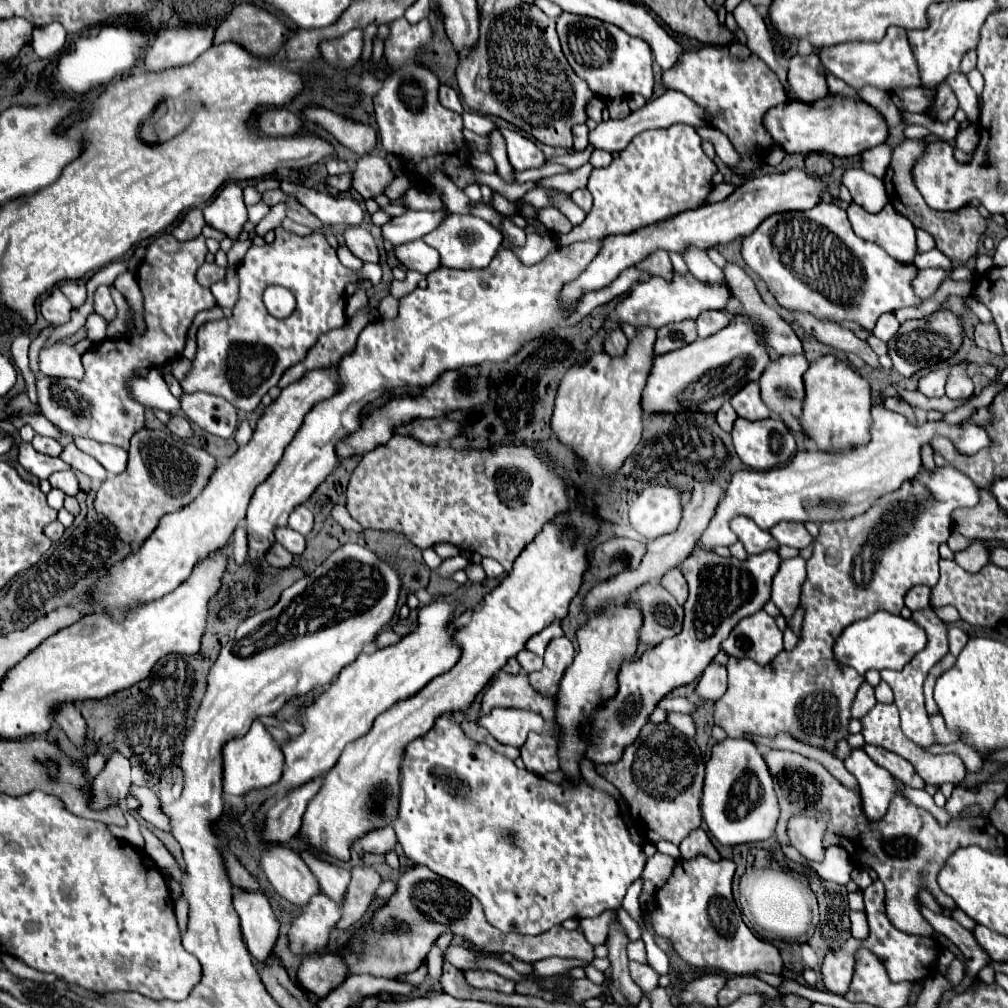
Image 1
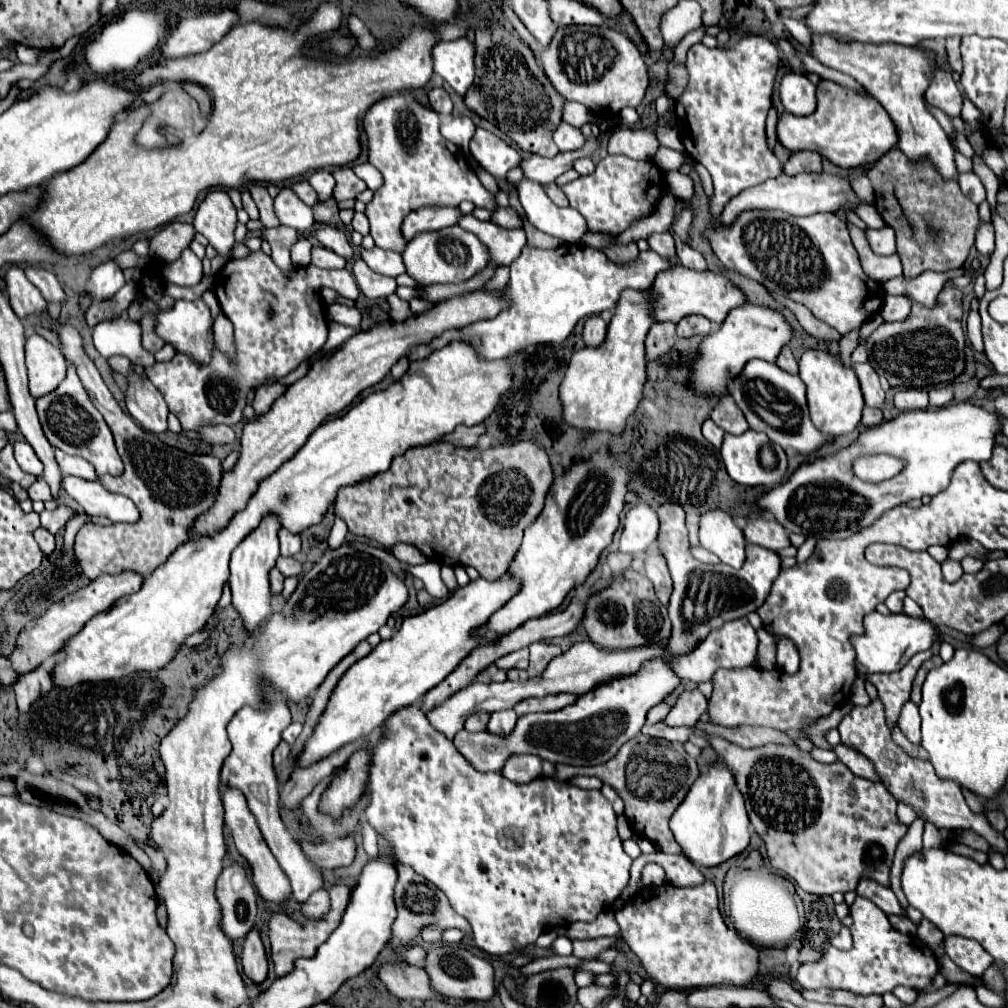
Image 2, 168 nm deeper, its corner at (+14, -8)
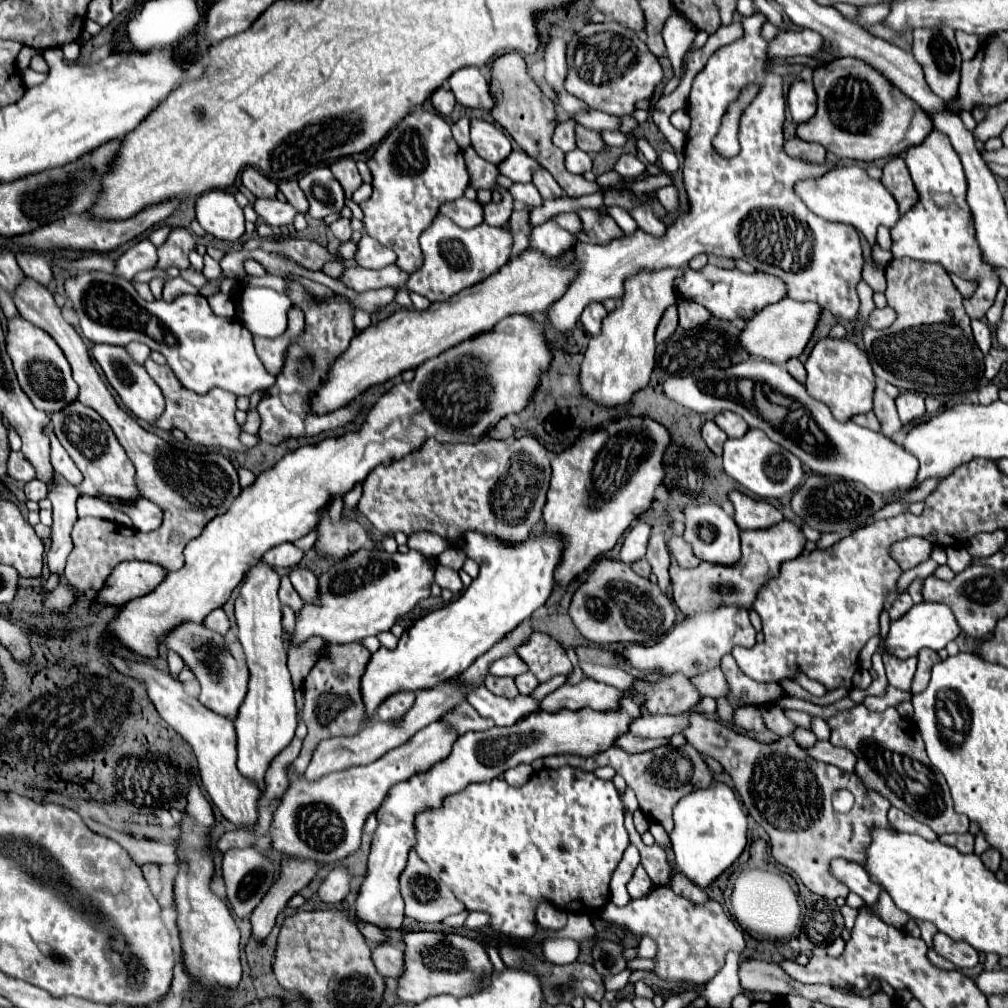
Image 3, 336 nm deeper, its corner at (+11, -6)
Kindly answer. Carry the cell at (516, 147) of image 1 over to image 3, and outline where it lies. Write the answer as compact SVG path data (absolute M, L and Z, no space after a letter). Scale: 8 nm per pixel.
M471 119L471 145L489 163L501 163L511 153L511 141L501 129L483 119Z

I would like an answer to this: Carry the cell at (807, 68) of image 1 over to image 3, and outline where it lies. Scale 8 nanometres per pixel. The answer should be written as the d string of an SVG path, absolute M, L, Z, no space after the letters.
M805 81L793 83L787 95L787 103L789 103L789 111L795 123L809 121L817 109L817 95L815 95L813 85Z

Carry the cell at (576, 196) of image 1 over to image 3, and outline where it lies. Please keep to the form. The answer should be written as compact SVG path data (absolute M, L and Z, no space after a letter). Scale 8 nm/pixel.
M537 169L533 173L533 185L541 193L541 199L559 199L563 195L563 191L557 185L557 181L553 179L553 175L545 169Z

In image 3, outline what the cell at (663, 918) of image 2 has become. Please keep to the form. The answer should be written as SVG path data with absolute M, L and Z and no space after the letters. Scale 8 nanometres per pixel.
M655 887L649 895L631 899L625 907L607 903L601 917L627 927L637 937L653 937L657 941L655 973L667 981L691 981L695 985L705 985L723 967L727 951L741 953L745 949L743 931L735 927L717 901L695 905L689 899L675 895L671 887Z

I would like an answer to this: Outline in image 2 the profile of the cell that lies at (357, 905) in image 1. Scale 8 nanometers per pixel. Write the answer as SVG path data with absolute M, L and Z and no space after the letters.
M332 885L332 887L328 889L332 907L330 907L330 911L326 913L326 917L320 919L320 921L306 921L302 927L300 927L296 921L292 921L288 915L284 915L284 913L274 913L274 915L270 917L268 927L270 927L272 961L274 961L274 965L276 965L276 975L278 975L278 977L282 977L282 975L286 975L286 973L292 971L294 959L298 959L298 957L314 957L314 955L316 955L316 949L328 939L328 933L332 933L332 931L340 925L342 915L344 915L344 909L346 909L346 905L348 905L348 901L350 901L350 893L352 893L352 887L348 887L348 885Z

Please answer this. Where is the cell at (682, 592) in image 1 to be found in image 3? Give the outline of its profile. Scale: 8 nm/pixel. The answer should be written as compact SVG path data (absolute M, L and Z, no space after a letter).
M653 533L651 539L649 539L647 555L645 555L645 559L651 563L653 573L657 575L659 587L661 587L663 591L667 591L667 587L669 587L669 565L671 565L665 539L667 539L665 533Z

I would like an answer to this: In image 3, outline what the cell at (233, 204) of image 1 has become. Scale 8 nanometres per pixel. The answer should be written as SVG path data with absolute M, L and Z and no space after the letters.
M221 189L199 195L195 201L195 213L199 225L217 239L237 241L245 233L243 209L233 195Z

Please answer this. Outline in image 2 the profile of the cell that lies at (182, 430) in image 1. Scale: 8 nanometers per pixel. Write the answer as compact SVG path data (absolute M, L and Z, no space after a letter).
M136 375L128 377L126 407L132 419L136 419L146 431L164 433L168 431L168 407L160 397L158 389L150 381L142 381Z

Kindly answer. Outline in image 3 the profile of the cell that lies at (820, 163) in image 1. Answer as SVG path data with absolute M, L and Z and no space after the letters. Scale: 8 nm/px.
M793 137L785 141L785 151L791 157L799 157L813 163L825 163L825 149L819 143L807 143L799 137Z

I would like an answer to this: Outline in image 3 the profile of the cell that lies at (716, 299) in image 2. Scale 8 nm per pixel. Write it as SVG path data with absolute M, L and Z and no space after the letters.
M707 265L699 271L687 269L685 275L677 279L677 289L679 289L679 297L703 303L711 311L711 315L719 319L743 319L743 321L749 321L763 307L787 297L785 283L781 283L781 279L773 275L765 275L759 271L743 273L739 269L727 271L713 265Z

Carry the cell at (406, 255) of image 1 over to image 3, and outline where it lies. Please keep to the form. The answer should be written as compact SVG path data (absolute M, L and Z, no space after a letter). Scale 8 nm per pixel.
M363 235L357 243L355 261L363 269L381 269L381 267L393 265L395 259L397 259L397 255L391 249L383 247L375 239L371 239L369 235Z

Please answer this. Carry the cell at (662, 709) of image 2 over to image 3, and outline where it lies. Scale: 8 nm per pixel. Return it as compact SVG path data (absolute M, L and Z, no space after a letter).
M681 673L663 675L659 681L635 681L633 689L645 699L645 707L653 713L679 715L693 709L703 695L695 689L689 677Z

